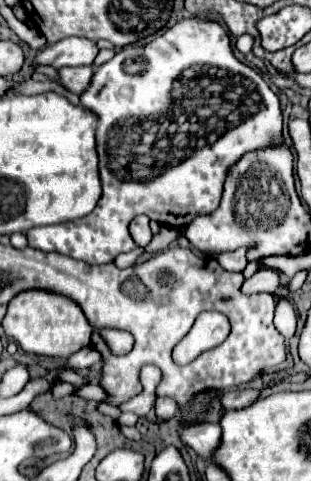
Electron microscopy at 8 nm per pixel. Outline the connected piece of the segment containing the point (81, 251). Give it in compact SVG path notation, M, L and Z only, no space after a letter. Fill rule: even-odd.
M198 18L180 20L166 32L156 34L154 40L142 48L134 44L120 50L112 60L94 70L94 78L80 96L80 104L96 114L94 128L102 198L88 218L30 230L30 246L90 264L112 264L118 254L136 248L128 226L138 214L146 214L158 224L184 228L196 216L214 212L222 198L228 168L246 152L282 146L284 142L278 96L258 72L236 60L224 26ZM158 140L166 140L166 164L158 164L162 162L158 158Z

